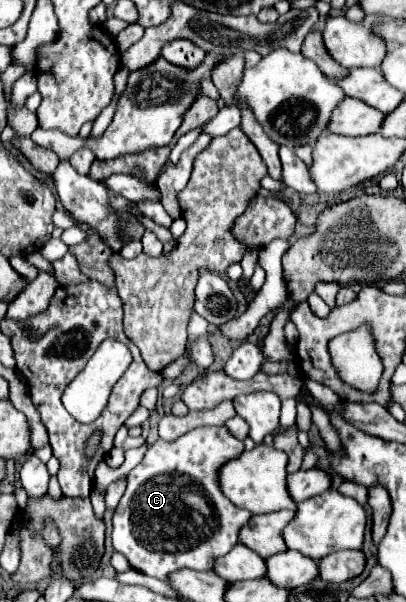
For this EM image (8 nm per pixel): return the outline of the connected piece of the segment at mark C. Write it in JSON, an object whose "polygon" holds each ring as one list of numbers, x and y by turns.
{"polygon":[[202,426,202,428,194,428,192,432,186,432,184,436,180,436,178,440,174,442,166,442,166,440,156,440,150,450,144,454,142,462,128,474,128,484,126,484,126,492,114,512,114,518,112,518,112,544,114,544,114,550,124,554,128,558,128,562,138,568,142,574,146,576,152,576,152,578,158,578,158,580,164,580,168,582,168,576,176,570,182,570,182,568,192,568,192,570,212,570,214,566,214,560,228,554,236,544,238,544,238,532,244,524,248,524,248,520,252,518,252,512,244,510,244,508,238,508,236,504,232,504,220,490,220,484,218,484,218,474,220,474,220,468,228,462,228,460,234,460,238,458,240,454,244,452,244,444,240,440,236,440,226,426]]}

